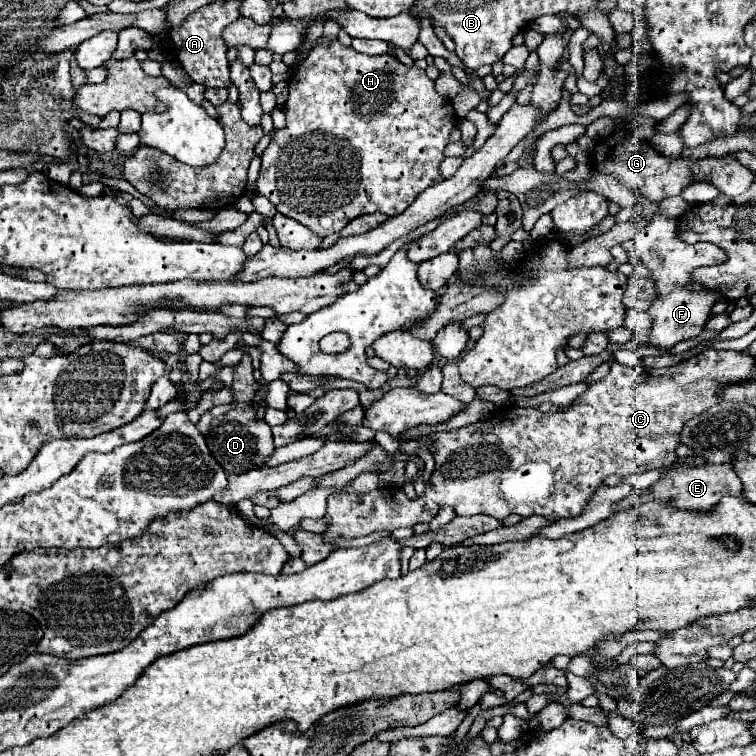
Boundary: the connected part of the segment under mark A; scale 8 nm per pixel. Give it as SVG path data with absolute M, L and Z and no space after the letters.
M239 1L211 3L209 7L201 7L191 13L179 27L169 31L169 41L173 47L175 61L185 69L185 73L205 87L229 87L229 61L227 61L227 45L221 37L223 29L239 17Z

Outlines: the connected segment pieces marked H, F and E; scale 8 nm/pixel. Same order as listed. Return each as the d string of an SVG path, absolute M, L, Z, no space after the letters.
M333 39L329 43L319 41L315 45L315 49L309 51L309 55L297 65L295 71L291 71L289 77L289 97L285 103L285 115L287 115L287 123L283 129L275 131L271 137L271 143L267 145L267 149L263 151L263 161L261 161L261 171L259 171L259 179L257 179L257 193L265 195L279 213L303 223L305 227L317 231L317 235L327 237L335 231L341 231L349 221L353 221L359 215L365 213L387 213L387 215L399 215L405 209L409 209L409 205L413 203L413 199L425 191L427 187L433 187L437 181L441 181L441 173L439 173L439 165L445 159L443 151L449 145L449 135L451 129L457 125L455 121L455 111L451 107L451 103L447 99L443 99L435 87L433 81L425 75L423 69L419 67L407 67L403 65L395 55L365 55L365 53L357 53L353 47L343 47L339 43L339 39Z
M657 211L649 225L639 231L633 239L635 253L645 263L647 269L651 269L651 279L657 283L659 297L655 299L653 307L649 309L653 317L653 329L651 329L651 345L659 349L671 349L673 345L695 339L701 335L705 321L709 319L709 309L717 301L717 293L705 291L705 293L693 293L687 289L687 283L691 281L691 271L703 265L717 265L727 261L727 253L713 245L713 243L683 243L677 239L677 220L663 215Z
M707 463L707 465L699 465L699 467L677 465L653 485L653 493L651 493L651 489L645 495L637 495L637 491L633 491L633 495L625 497L623 503L617 505L617 511L637 507L637 505L653 501L653 499L661 499L661 501L673 499L677 507L693 509L693 511L709 511L709 507L713 507L723 495L741 495L741 489L743 489L741 479L737 477L737 473L733 471L733 467L729 463L727 465L711 465L711 463Z

